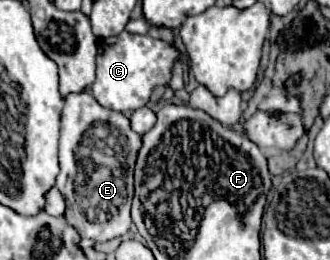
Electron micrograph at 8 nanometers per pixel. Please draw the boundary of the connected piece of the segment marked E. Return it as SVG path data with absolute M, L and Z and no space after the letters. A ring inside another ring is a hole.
M91 93L69 95L65 99L65 107L61 113L61 139L59 139L61 171L57 175L57 187L59 187L61 195L65 197L67 221L83 237L91 237L97 243L103 243L103 241L123 235L129 229L129 225L131 225L129 207L131 207L131 195L133 195L131 175L133 175L135 155L139 151L139 139L141 137L135 135L135 131L131 131L129 119L123 113L101 107Z

